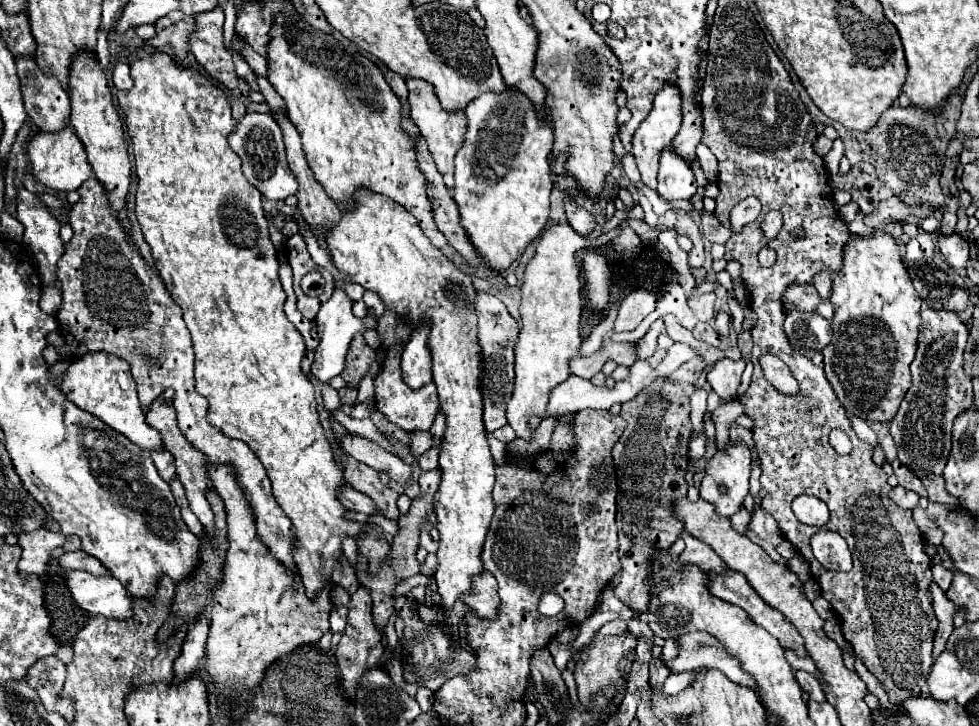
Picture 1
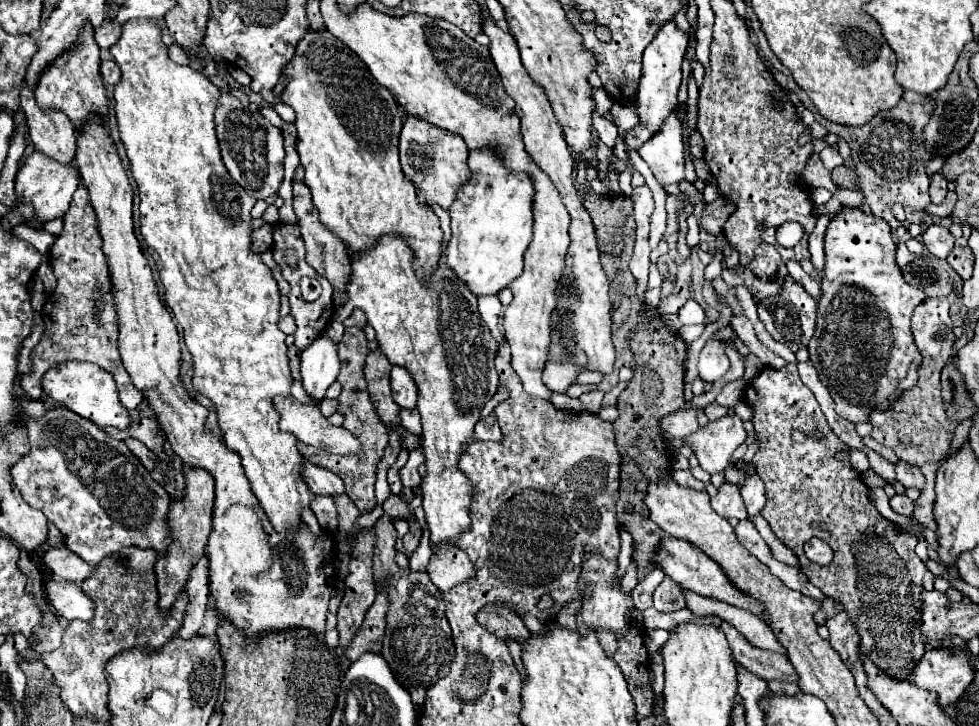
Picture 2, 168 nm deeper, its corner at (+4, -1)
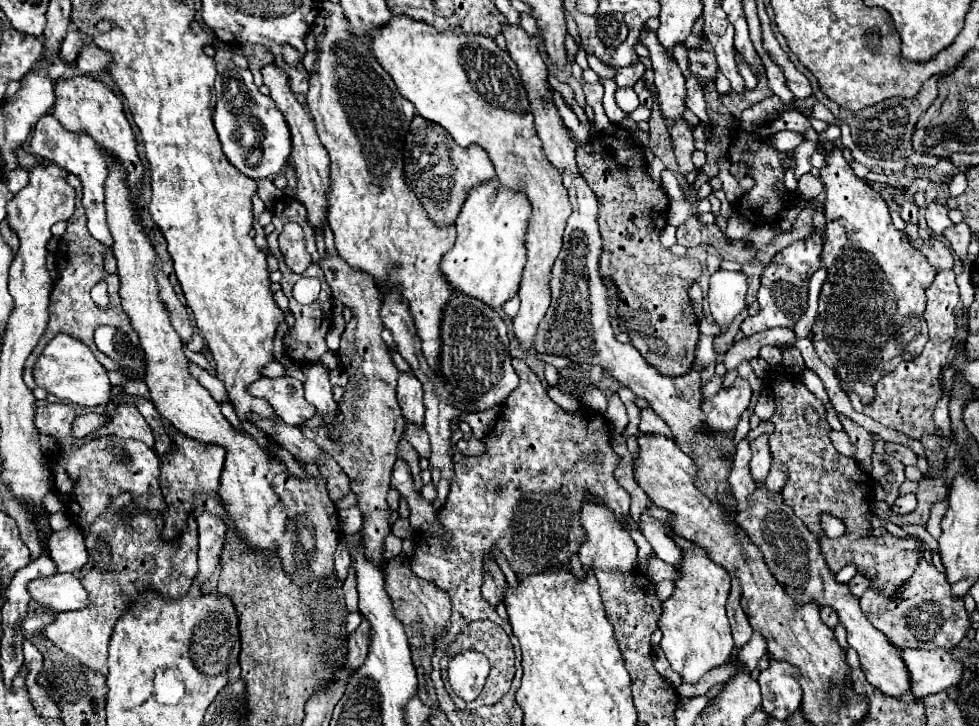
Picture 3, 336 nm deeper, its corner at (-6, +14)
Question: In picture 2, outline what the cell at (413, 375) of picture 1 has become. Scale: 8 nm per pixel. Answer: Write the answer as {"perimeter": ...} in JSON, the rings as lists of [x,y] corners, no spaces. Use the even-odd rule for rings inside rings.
{"perimeter":[[[392,367],[392,371],[390,371],[390,389],[392,389],[394,403],[398,407],[416,409],[418,391],[414,387],[414,381],[410,379],[410,375],[406,375],[406,371],[402,371],[402,367]]]}

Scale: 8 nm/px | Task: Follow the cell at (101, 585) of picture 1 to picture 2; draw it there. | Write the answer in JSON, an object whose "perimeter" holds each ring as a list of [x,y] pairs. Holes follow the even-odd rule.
{"perimeter":[[[52,579],[44,587],[46,587],[48,603],[66,621],[72,621],[72,619],[90,621],[94,617],[94,601],[82,595],[82,589],[76,583]]]}

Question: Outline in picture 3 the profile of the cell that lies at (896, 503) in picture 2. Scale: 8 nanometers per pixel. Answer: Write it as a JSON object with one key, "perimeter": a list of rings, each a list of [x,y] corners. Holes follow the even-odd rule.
{"perimeter":[[[900,494],[900,496],[896,498],[896,502],[892,504],[892,510],[894,510],[896,514],[908,514],[908,512],[916,510],[916,504],[918,504],[916,494]]]}

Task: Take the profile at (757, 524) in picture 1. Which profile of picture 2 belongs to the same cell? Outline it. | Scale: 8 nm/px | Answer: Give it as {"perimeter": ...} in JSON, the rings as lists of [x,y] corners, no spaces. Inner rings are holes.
{"perimeter":[[[754,473],[754,475],[746,475],[744,483],[738,485],[740,489],[740,495],[746,503],[746,509],[748,509],[748,517],[754,517],[762,511],[764,507],[764,483],[762,479]]]}

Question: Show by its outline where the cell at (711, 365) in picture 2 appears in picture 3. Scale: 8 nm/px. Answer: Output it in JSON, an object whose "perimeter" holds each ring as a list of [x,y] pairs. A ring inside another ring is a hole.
{"perimeter":[[[718,270],[710,276],[708,302],[714,322],[720,326],[720,336],[728,330],[732,320],[746,308],[746,276],[742,272]]]}

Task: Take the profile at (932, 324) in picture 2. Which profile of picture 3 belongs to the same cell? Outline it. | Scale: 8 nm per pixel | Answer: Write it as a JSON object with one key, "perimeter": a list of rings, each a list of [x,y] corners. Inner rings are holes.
{"perimeter":[[[940,270],[932,286],[926,290],[926,298],[928,298],[928,304],[924,310],[924,318],[930,330],[928,344],[924,346],[920,356],[916,356],[910,362],[900,362],[894,372],[886,374],[876,384],[874,402],[864,408],[864,414],[880,422],[882,426],[904,432],[906,436],[916,438],[916,440],[920,440],[922,434],[936,434],[938,430],[932,414],[934,414],[936,402],[942,398],[940,374],[944,370],[944,364],[950,362],[948,358],[952,354],[952,344],[954,344],[954,330],[956,330],[954,308],[960,302],[956,274],[952,270]]]}

